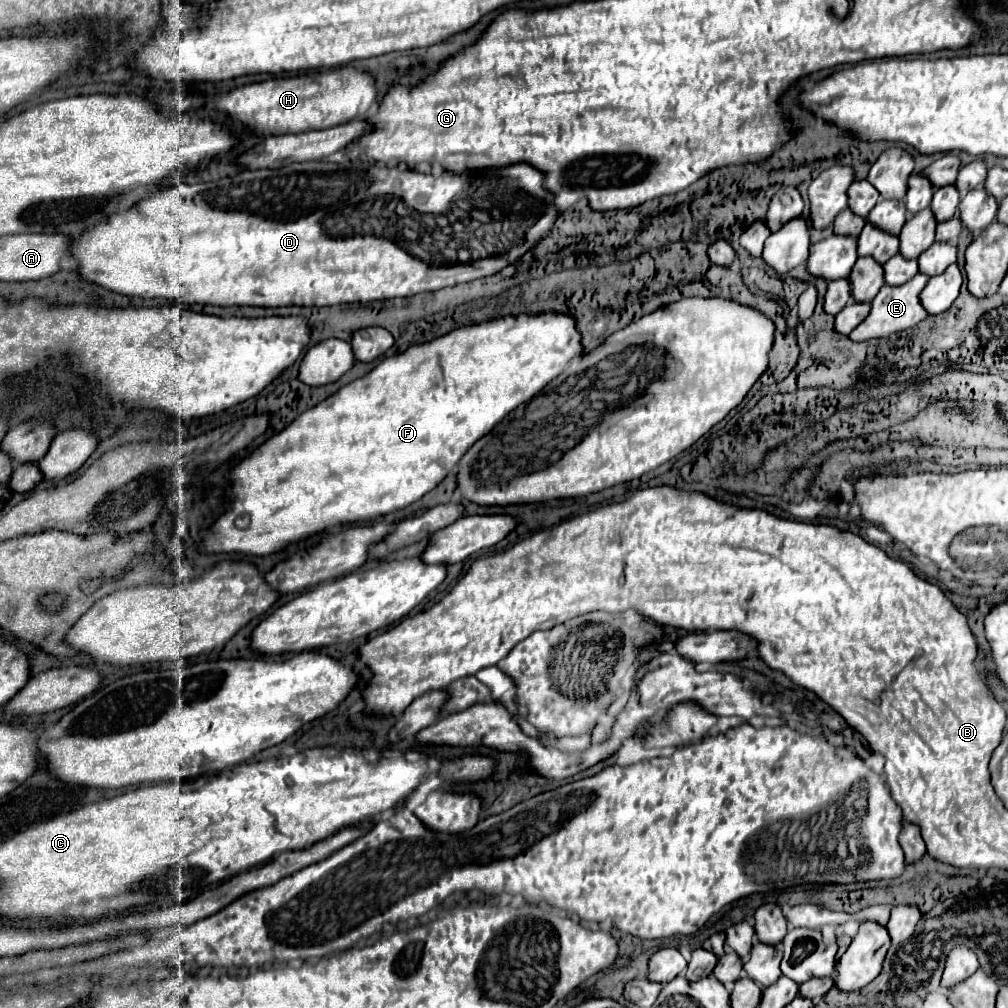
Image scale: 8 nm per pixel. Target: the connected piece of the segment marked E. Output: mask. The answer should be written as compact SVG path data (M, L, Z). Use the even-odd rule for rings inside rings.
M917 273L909 283L899 285L899 287L889 287L883 285L881 291L877 293L877 297L871 301L871 311L869 315L849 333L851 341L869 341L869 339L881 339L881 337L889 337L897 331L905 331L909 327L915 327L919 321L923 321L927 317L925 309L921 309L921 301L919 301L919 293L925 287L929 279L921 273Z

